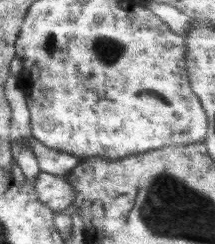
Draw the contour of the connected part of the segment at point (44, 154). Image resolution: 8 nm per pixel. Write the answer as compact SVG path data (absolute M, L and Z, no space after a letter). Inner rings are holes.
M29 136L29 145L33 155L37 157L38 166L41 172L47 172L54 176L65 176L73 168L80 164L79 157L49 148L41 144L33 136Z

